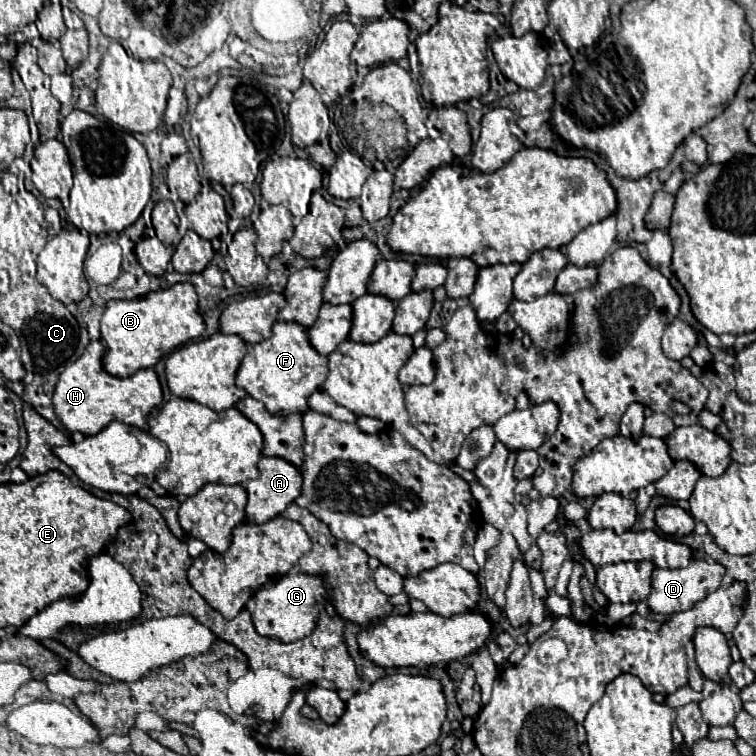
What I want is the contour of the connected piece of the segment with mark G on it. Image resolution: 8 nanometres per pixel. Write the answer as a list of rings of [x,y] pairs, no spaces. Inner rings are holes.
[[[289,573],[273,583],[267,583],[265,587],[259,587],[253,593],[253,601],[257,605],[255,611],[251,613],[255,631],[261,637],[271,637],[281,643],[291,643],[311,635],[319,609],[325,607],[327,603],[327,591],[321,577],[305,573]]]

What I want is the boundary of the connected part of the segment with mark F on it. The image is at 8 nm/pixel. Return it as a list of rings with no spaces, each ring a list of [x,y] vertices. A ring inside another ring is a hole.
[[[277,321],[273,325],[271,337],[247,347],[245,357],[237,369],[235,385],[243,389],[249,397],[261,401],[265,409],[273,415],[291,415],[293,411],[309,411],[307,399],[311,393],[319,391],[327,379],[327,357],[319,355],[307,339],[307,329],[297,323]]]

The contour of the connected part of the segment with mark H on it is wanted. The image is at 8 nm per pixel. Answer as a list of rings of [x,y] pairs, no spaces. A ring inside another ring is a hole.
[[[91,341],[83,355],[63,369],[53,391],[53,411],[59,423],[69,431],[79,431],[83,435],[95,435],[111,421],[121,421],[125,425],[147,431],[147,415],[153,407],[163,401],[161,385],[153,369],[141,369],[127,379],[113,377],[103,371],[103,345]]]

